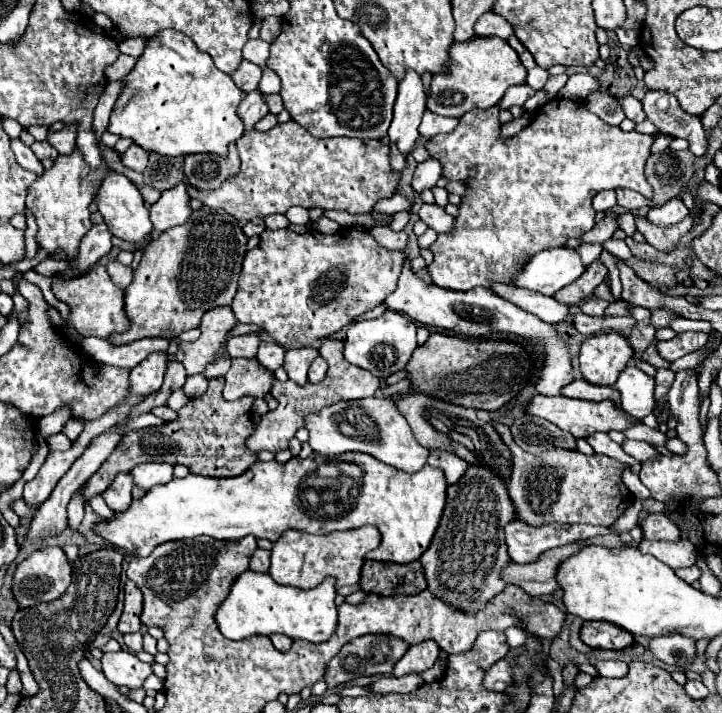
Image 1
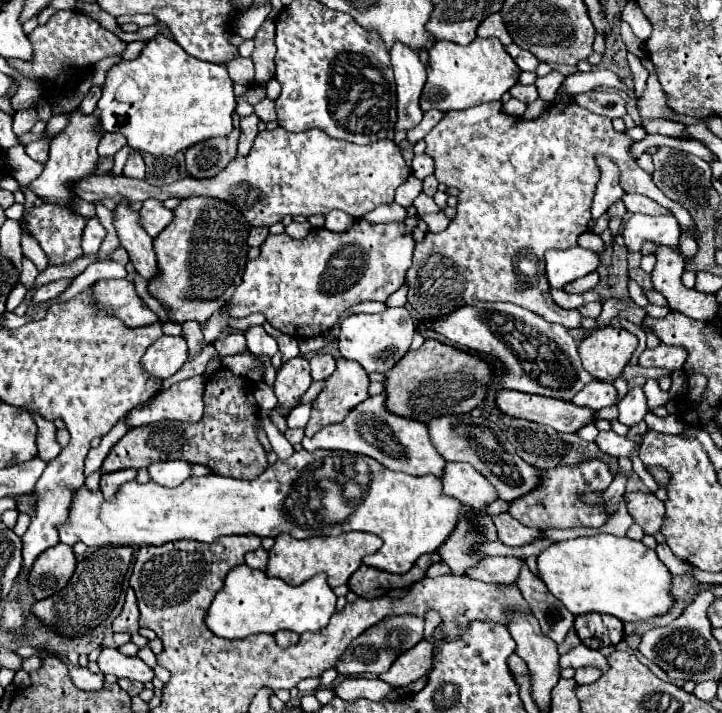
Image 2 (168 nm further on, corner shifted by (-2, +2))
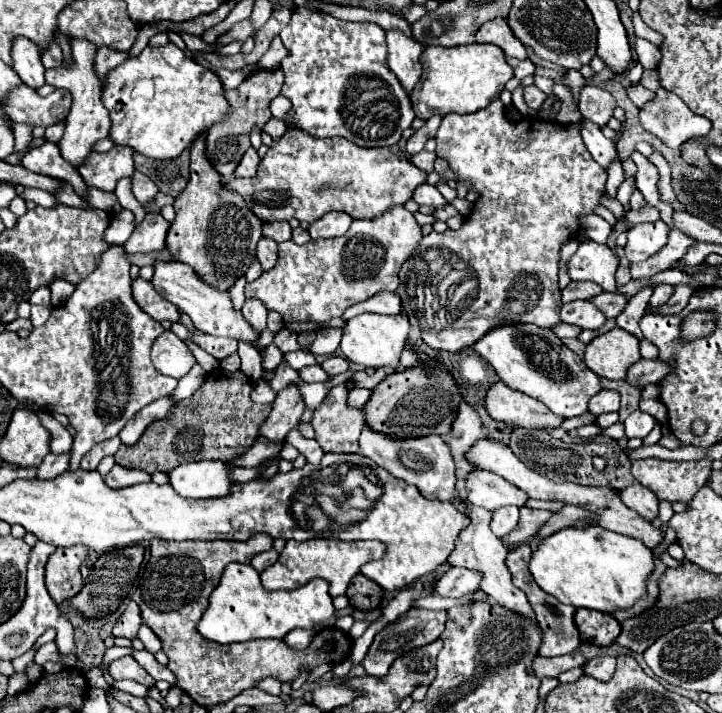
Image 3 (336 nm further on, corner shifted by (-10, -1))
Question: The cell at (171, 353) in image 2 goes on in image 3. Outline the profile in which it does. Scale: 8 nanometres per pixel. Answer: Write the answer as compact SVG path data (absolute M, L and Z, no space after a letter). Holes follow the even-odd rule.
M163 331L151 347L151 361L163 375L181 379L195 365L195 357L185 341L175 337L171 331Z

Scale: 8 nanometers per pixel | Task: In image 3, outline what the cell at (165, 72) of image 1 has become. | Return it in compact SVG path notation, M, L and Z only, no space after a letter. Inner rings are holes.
M173 43L165 47L147 45L139 55L111 69L103 81L101 99L111 117L109 139L151 159L179 157L195 137L223 121L229 111L219 77L189 59Z

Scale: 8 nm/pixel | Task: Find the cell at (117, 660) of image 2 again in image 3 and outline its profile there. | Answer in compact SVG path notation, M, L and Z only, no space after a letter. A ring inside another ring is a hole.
M125 655L117 661L113 661L109 667L109 675L113 679L133 679L133 681L143 683L147 687L151 687L155 683L155 679L131 655Z

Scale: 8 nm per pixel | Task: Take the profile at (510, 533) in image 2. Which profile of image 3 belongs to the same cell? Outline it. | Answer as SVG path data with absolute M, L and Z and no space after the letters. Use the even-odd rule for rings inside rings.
M499 507L493 511L491 531L497 537L503 537L517 527L517 521L519 521L519 509L517 507Z

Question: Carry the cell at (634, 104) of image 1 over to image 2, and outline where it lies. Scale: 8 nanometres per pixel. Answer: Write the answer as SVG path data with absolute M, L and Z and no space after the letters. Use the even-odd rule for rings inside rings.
M641 120L641 126L649 132L649 134L665 134L665 136L675 136L675 138L685 138L683 130L685 126L683 124L675 124L671 120L651 120L651 122L643 122Z

